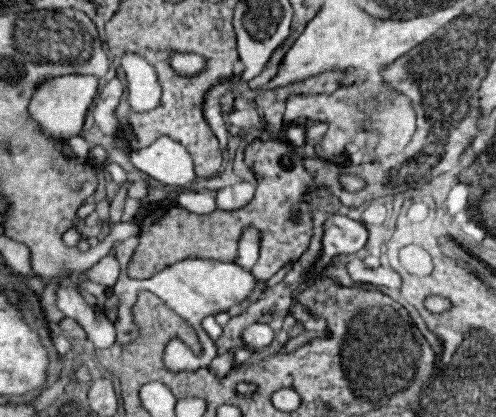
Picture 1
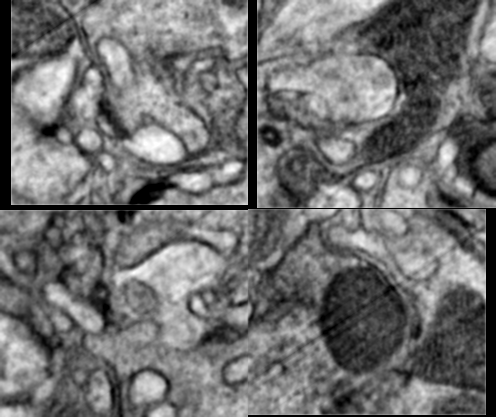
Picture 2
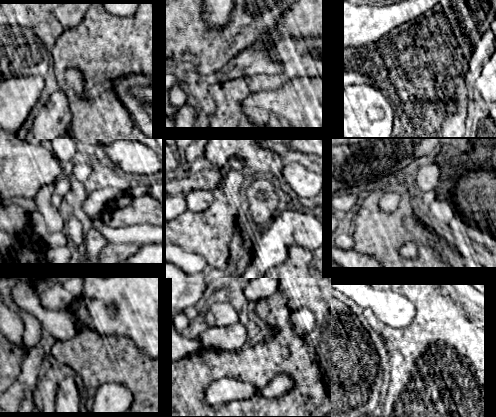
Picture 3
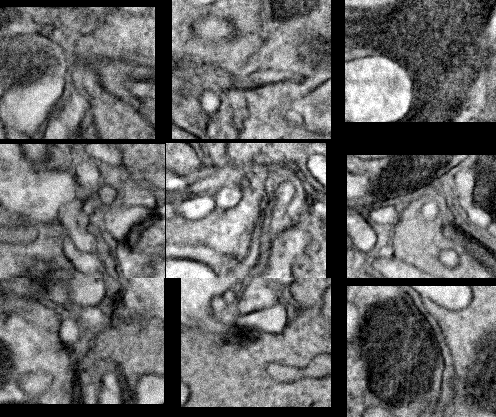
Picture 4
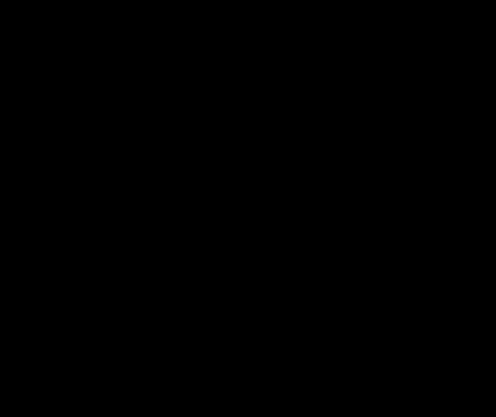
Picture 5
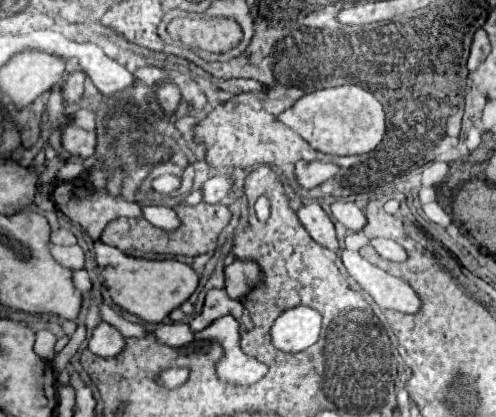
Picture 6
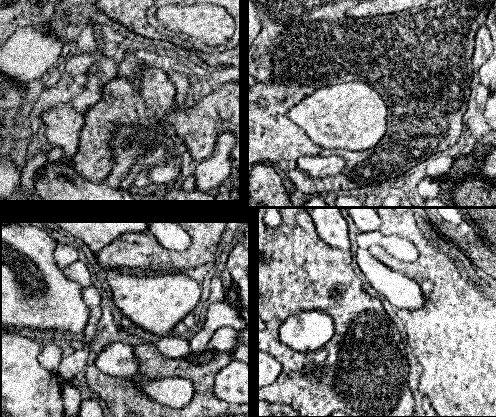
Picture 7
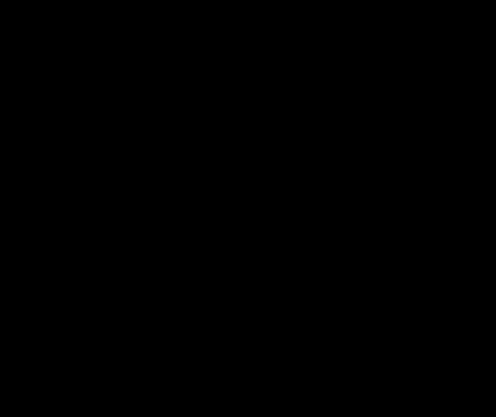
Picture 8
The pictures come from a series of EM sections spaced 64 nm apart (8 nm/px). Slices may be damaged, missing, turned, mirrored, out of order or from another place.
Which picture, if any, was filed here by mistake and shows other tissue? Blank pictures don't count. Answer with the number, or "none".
none

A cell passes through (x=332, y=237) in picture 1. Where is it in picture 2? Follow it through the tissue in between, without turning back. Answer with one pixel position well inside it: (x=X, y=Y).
(x=332, y=203)

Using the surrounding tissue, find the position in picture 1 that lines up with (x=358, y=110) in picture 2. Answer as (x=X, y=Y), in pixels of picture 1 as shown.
(x=375, y=143)

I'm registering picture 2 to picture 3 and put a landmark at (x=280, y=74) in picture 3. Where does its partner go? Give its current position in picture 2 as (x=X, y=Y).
(x=306, y=56)

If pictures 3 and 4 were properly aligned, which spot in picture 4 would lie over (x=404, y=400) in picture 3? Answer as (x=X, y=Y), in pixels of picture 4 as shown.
(x=465, y=383)

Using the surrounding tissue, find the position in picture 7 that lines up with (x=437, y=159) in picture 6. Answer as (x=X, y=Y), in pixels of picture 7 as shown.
(x=438, y=156)

